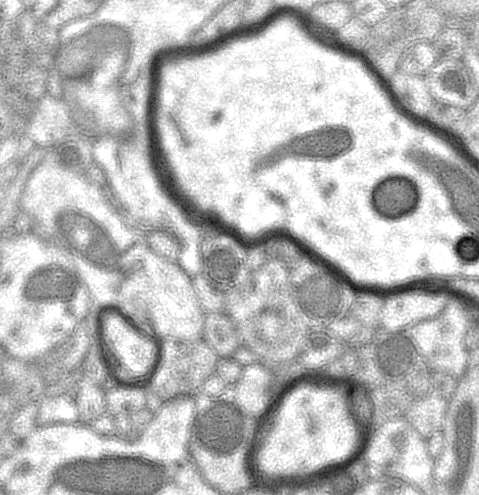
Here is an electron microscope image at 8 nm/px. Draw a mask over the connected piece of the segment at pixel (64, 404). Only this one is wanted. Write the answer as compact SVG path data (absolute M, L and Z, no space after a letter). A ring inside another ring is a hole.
M66 395L42 398L37 415L37 427L64 423L81 423L76 403Z

